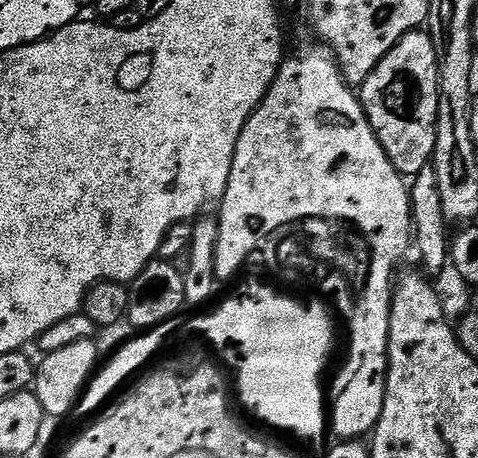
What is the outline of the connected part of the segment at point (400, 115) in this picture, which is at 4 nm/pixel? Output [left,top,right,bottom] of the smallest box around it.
[360,28,438,176]

